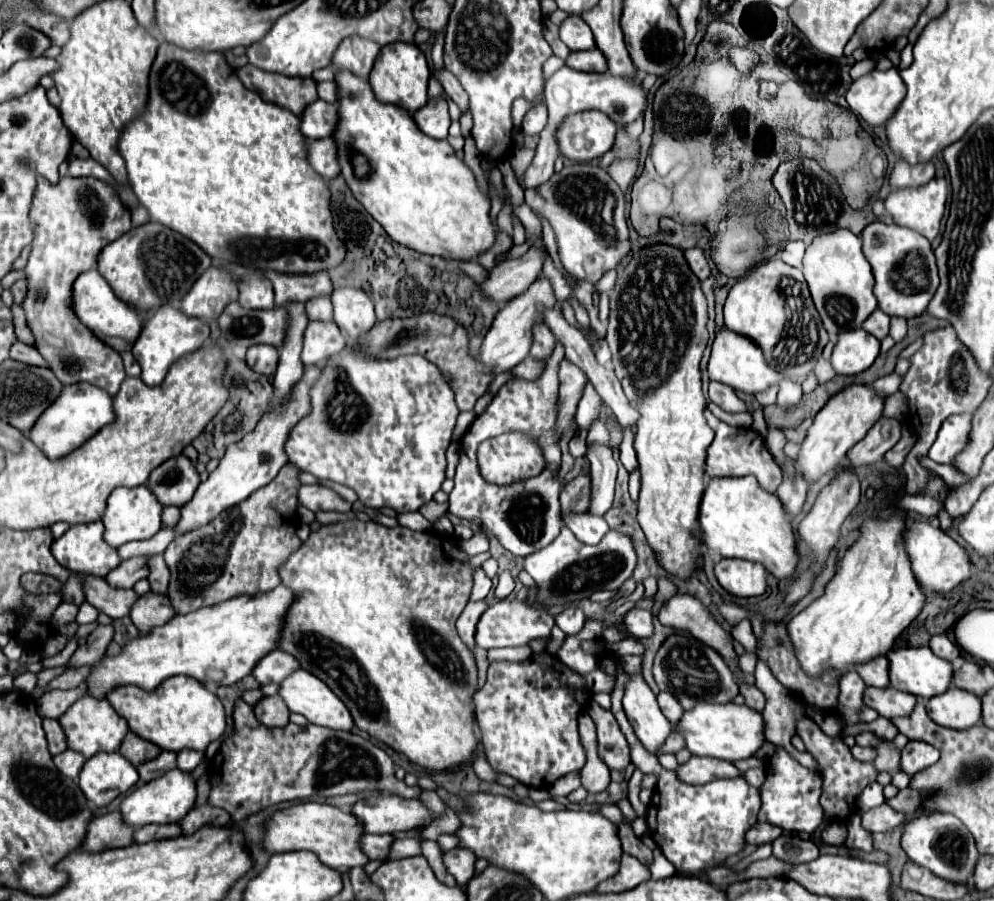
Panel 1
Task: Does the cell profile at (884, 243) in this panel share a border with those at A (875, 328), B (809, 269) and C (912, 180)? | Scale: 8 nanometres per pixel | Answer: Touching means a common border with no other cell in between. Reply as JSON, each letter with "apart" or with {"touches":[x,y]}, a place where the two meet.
{"A":{"touches":[884,312]},"B":{"touches":[871,270]},"C":"apart"}

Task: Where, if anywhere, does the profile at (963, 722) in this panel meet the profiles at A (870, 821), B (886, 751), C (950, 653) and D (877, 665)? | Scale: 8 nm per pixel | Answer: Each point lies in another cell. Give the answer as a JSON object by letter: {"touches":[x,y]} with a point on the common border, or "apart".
{"A":"apart","B":"apart","C":"apart","D":"apart"}

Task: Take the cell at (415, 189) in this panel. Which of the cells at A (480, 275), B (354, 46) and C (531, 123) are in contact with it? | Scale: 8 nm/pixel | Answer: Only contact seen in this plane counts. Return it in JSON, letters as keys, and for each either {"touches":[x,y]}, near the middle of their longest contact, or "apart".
{"A":{"touches":[467,260]},"B":{"touches":[352,73]},"C":"apart"}

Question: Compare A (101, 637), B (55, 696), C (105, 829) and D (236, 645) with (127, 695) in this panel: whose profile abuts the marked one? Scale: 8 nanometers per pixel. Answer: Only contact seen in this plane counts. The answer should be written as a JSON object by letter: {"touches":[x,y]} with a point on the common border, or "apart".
{"A":"apart","B":"apart","C":"apart","D":{"touches":[161,682]}}

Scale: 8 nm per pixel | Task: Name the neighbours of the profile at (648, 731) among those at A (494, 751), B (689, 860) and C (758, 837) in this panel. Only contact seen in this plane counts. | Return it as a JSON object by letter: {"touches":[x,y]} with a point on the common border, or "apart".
{"A":"apart","B":{"touches":[631,725]},"C":"apart"}

